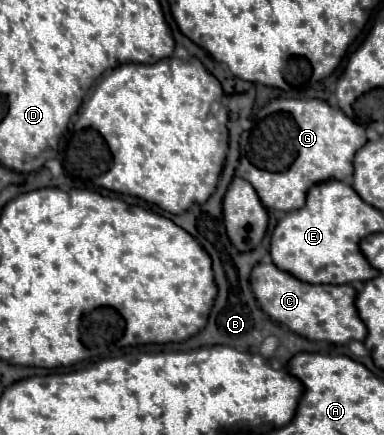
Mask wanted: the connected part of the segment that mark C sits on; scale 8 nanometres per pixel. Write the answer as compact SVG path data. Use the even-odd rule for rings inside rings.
M258 263L250 273L250 287L252 287L252 293L264 313L268 313L280 325L288 327L290 331L294 331L310 341L350 343L350 341L362 341L366 337L366 327L354 307L356 291L350 285L308 285L308 283L294 279L290 273L280 271L274 263Z

